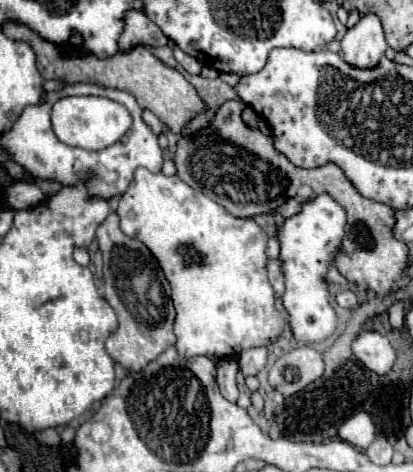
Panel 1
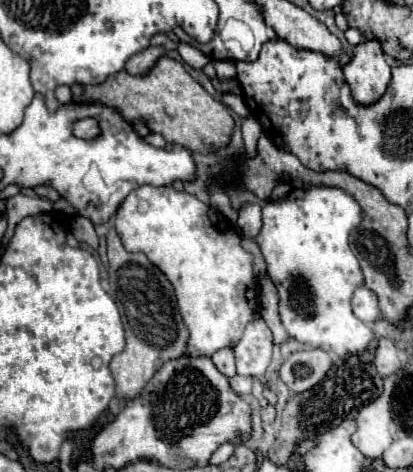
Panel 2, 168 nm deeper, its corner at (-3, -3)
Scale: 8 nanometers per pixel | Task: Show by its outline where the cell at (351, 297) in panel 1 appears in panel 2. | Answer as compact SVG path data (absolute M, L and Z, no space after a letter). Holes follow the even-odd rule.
M360 286L354 296L352 296L352 308L354 308L354 314L366 322L366 324L374 324L376 320L380 320L380 308L378 308L378 298L372 290Z

